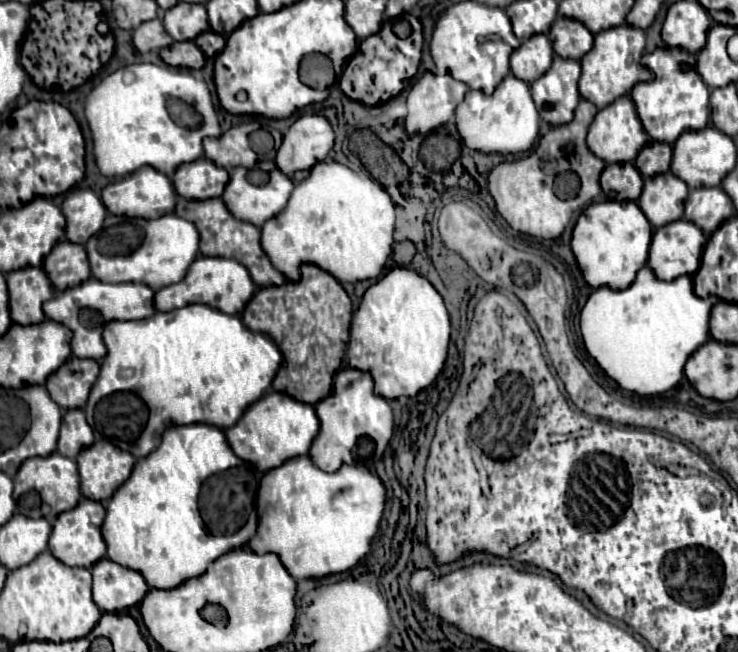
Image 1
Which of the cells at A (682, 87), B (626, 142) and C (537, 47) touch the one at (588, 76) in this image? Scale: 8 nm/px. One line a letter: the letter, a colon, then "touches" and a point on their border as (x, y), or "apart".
A: touches (643, 67)
B: touches (614, 101)
C: apart

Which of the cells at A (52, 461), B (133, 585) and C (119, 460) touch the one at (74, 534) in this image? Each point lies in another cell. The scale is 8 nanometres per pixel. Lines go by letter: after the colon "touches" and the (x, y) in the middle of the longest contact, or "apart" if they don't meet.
A: touches (66, 509)
B: touches (97, 561)
C: touches (92, 499)

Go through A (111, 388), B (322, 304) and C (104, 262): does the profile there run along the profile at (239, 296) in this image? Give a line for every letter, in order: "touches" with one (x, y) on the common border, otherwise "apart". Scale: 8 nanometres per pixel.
A: touches (201, 303)
B: touches (247, 302)
C: touches (184, 275)

